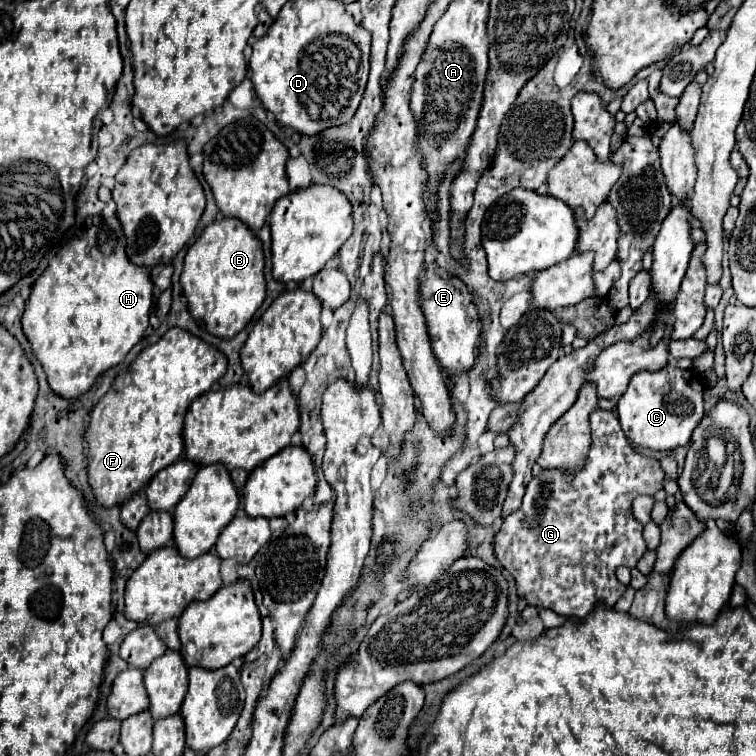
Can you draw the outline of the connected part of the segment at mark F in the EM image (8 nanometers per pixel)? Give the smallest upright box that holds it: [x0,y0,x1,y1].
[85,328,227,508]

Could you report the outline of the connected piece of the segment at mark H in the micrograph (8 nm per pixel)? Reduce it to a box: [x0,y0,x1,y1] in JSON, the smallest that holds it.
[21,214,155,398]

